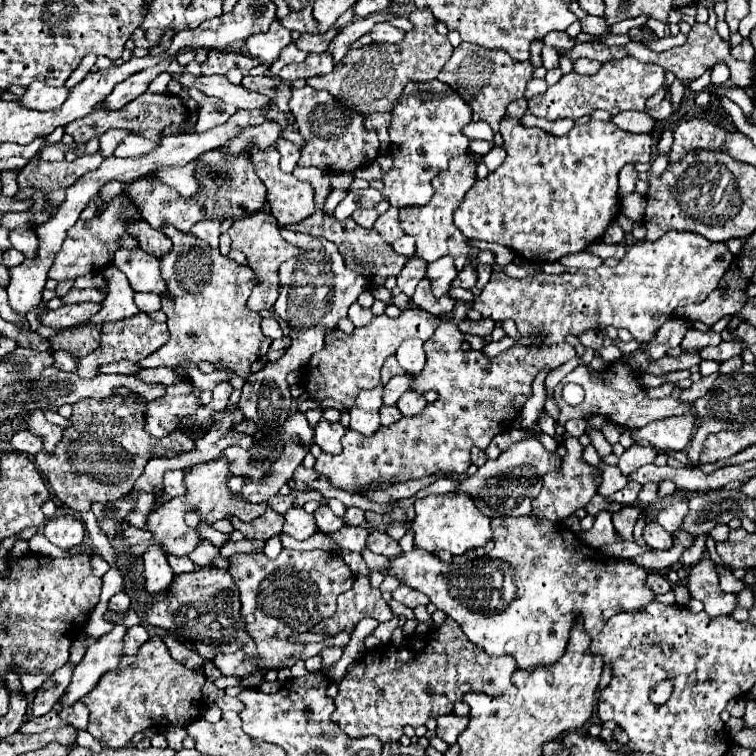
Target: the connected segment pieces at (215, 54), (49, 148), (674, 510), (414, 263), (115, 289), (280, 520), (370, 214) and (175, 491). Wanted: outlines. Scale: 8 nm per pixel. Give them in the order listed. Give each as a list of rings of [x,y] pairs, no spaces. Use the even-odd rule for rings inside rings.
[[[210,50],[206,62],[202,62],[201,73],[204,76],[214,74],[226,75],[230,68],[242,68],[242,70],[250,70],[254,66],[258,66],[260,60],[254,56],[244,56],[238,52],[224,52],[224,50]]]
[[[46,144],[42,150],[40,150],[40,160],[46,160],[46,162],[56,162],[56,160],[64,160],[64,150],[60,144]]]
[[[680,500],[680,502],[676,502],[676,504],[672,504],[672,506],[664,508],[664,510],[660,510],[658,516],[656,516],[656,522],[658,522],[666,532],[674,534],[674,532],[678,532],[678,528],[682,526],[686,514],[688,514],[688,502],[686,502],[686,500]]]
[[[412,256],[406,266],[402,268],[400,276],[398,276],[398,288],[406,294],[406,296],[412,296],[416,284],[426,276],[426,262],[418,256]]]
[[[113,264],[102,270],[102,275],[109,283],[108,298],[102,302],[102,312],[92,318],[92,322],[118,322],[132,317],[139,312],[134,303],[134,290],[125,274]]]
[[[270,507],[262,516],[252,520],[252,522],[242,522],[236,516],[230,516],[228,520],[232,522],[232,526],[236,530],[242,532],[248,539],[268,540],[274,535],[280,534],[282,526],[284,526],[284,516]]]
[[[372,208],[372,210],[354,210],[354,214],[352,214],[352,218],[356,220],[356,224],[360,224],[362,228],[372,228],[374,226],[374,222],[376,222],[376,218],[378,218],[378,212]]]
[[[168,470],[164,474],[164,492],[168,494],[166,498],[174,498],[174,496],[182,496],[186,492],[186,486],[182,482],[184,474],[180,470]]]

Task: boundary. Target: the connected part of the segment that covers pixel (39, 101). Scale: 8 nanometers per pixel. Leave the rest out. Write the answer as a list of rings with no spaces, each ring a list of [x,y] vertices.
[[[34,82],[26,88],[20,102],[22,102],[22,106],[34,108],[34,110],[54,110],[54,108],[60,108],[60,104],[66,100],[66,96],[68,96],[66,86],[52,88],[52,86]]]

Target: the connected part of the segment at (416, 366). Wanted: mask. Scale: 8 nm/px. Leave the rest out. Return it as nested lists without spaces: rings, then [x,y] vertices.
[[[408,338],[400,344],[400,348],[396,350],[396,358],[398,358],[398,364],[408,372],[408,374],[414,374],[414,372],[420,372],[424,368],[424,362],[426,362],[426,356],[424,356],[424,350],[422,350],[422,340],[418,338]]]

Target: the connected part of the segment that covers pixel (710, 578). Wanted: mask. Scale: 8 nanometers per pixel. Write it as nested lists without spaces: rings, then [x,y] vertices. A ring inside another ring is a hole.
[[[702,558],[698,564],[690,568],[686,584],[690,596],[704,604],[708,616],[730,616],[734,612],[736,596],[720,592],[716,566],[710,558]]]

